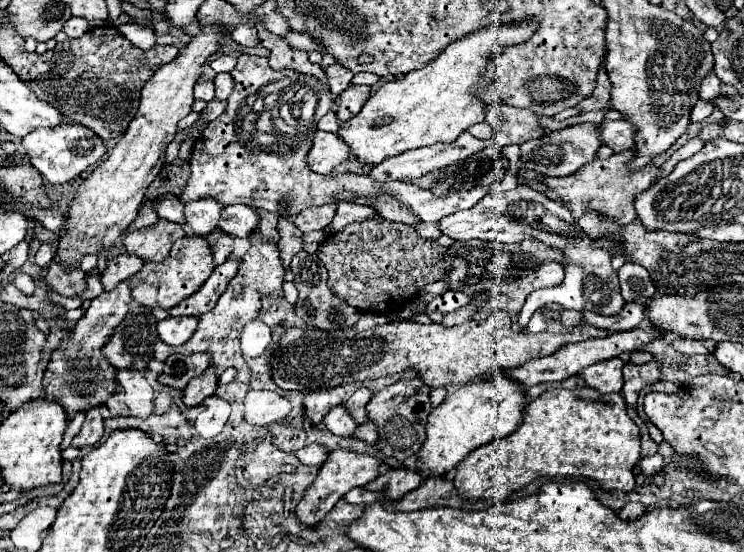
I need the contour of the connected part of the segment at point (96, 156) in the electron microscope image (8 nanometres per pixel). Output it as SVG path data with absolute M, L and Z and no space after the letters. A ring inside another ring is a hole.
M66 120L56 128L38 128L30 136L22 140L22 146L30 158L30 164L38 168L38 172L52 184L64 184L78 178L82 172L90 170L102 156L106 154L106 146L98 134L88 130L86 126Z

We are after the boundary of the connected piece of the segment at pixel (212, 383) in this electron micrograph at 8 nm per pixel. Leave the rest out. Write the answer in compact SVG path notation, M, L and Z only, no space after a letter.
M206 368L204 374L192 378L184 390L184 396L182 396L182 402L192 408L192 406L198 406L202 404L208 396L214 394L214 390L218 388L218 376L214 374L214 368Z

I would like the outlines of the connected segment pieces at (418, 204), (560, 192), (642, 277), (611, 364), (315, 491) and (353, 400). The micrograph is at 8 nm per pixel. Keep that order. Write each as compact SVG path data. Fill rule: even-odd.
M248 54L238 56L238 66L234 66L230 76L234 80L234 90L228 96L226 112L212 120L194 142L194 150L190 156L192 176L182 192L182 198L186 202L216 198L224 206L246 204L252 208L280 212L280 202L288 194L290 208L284 214L294 216L308 206L336 202L334 194L342 190L356 192L356 204L368 204L370 198L388 192L392 198L402 200L414 214L418 214L422 222L438 222L448 214L472 208L480 198L486 196L482 186L466 192L450 192L446 198L440 198L430 190L422 190L414 184L404 184L398 180L374 182L370 180L370 176L358 174L316 174L306 164L306 152L310 150L310 140L316 134L314 108L302 104L302 110L300 102L316 102L316 120L320 120L324 114L330 112L334 104L328 88L318 82L318 78L294 74L294 70L272 70L268 58ZM258 126L266 126L266 130L260 130Z
M626 150L626 152L620 152L620 154L612 154L606 160L596 158L594 162L588 162L586 166L582 166L582 170L578 170L578 172L574 172L570 176L552 178L552 176L540 176L540 174L536 174L536 180L542 182L542 184L546 184L548 190L544 194L550 196L552 200L558 200L564 206L568 206L570 212L572 212L572 218L576 218L576 220L580 216L584 216L584 212L594 210L596 214L612 218L614 222L628 224L628 222L632 222L636 218L634 198L638 194L642 194L644 190L648 190L650 184L656 178L656 174L660 172L660 168L656 168L652 164L648 164L646 168L642 168L638 172L632 172L630 166L628 166L628 162L632 158L634 158L634 152Z
M626 262L618 270L618 278L620 278L620 288L622 288L622 298L626 302L650 300L656 294L656 288L652 284L648 270L636 262Z
M612 358L612 360L592 364L586 370L580 370L578 376L586 382L588 388L598 390L600 394L620 392L622 390L622 366L624 366L622 360Z
M334 450L334 452L330 452L326 462L320 466L316 480L310 484L310 488L304 492L302 500L296 506L298 520L302 524L306 524L306 526L316 526L334 508L334 504L340 498L344 498L352 488L366 486L368 482L372 482L378 476L378 466L380 466L380 462L376 458L372 458L372 456L354 454L350 450Z
M360 388L356 390L348 402L346 402L346 410L350 410L350 416L354 418L356 424L364 424L368 422L368 414L366 414L366 404L370 402L372 398L372 392L368 388Z

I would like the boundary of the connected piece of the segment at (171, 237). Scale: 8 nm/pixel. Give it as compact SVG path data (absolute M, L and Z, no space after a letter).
M158 220L154 226L148 226L146 230L134 230L124 234L124 248L128 254L134 254L142 260L162 262L172 244L184 236L184 230L180 224Z

